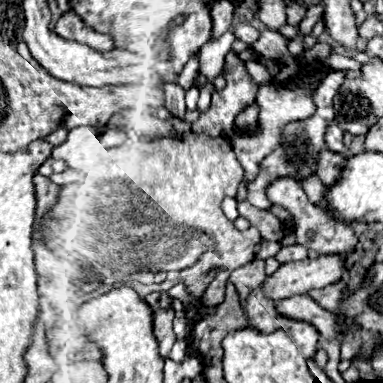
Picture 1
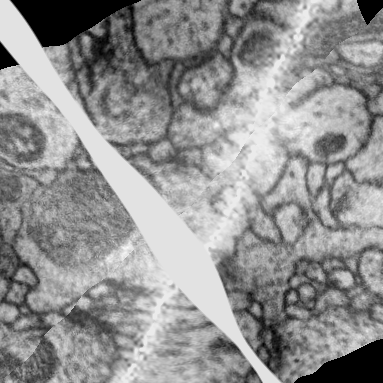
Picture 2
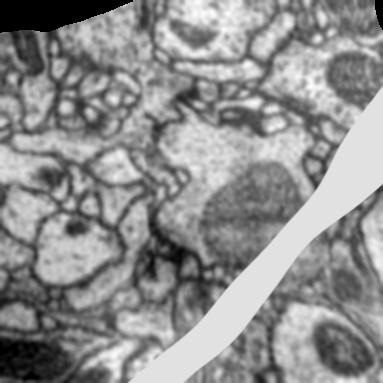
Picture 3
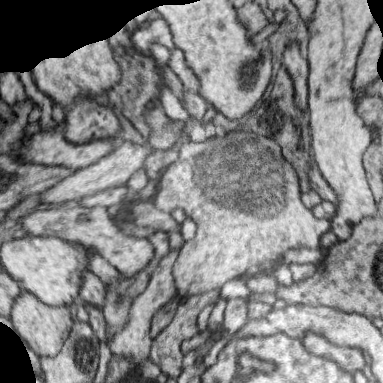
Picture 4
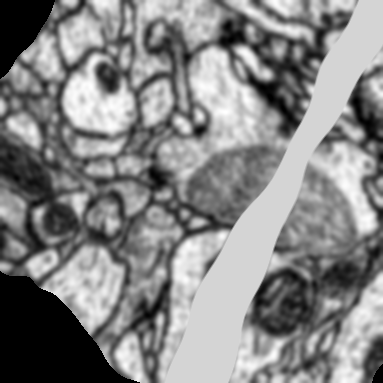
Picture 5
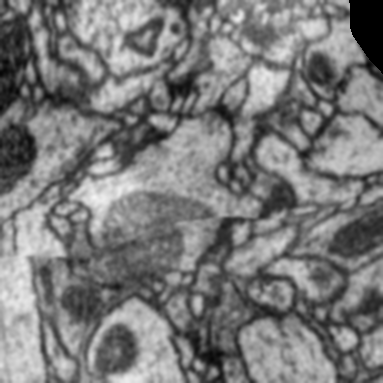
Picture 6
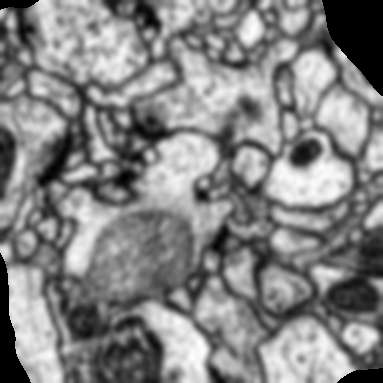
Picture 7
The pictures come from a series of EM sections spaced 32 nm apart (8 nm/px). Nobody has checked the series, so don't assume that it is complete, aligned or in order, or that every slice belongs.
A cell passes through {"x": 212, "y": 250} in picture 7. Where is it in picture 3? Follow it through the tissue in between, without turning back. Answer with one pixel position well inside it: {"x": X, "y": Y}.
{"x": 189, "y": 266}

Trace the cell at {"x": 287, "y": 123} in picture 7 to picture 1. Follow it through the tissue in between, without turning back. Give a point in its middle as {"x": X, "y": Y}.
{"x": 328, "y": 163}

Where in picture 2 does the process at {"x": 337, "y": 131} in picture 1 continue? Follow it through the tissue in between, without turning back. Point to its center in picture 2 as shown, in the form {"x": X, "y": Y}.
{"x": 321, "y": 202}

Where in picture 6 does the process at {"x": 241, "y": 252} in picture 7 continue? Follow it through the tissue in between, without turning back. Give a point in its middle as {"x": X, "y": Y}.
{"x": 247, "y": 261}

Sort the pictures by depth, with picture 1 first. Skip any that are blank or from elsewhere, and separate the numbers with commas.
1, 4, 6, 3, 2, 5, 7

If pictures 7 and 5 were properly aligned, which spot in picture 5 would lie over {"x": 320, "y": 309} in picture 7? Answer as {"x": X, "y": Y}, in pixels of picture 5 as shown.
{"x": 80, "y": 232}

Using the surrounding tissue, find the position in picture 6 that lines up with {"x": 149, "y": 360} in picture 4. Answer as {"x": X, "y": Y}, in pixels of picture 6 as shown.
{"x": 247, "y": 56}

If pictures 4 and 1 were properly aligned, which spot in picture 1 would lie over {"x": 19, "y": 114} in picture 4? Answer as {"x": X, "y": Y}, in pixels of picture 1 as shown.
{"x": 357, "y": 368}

